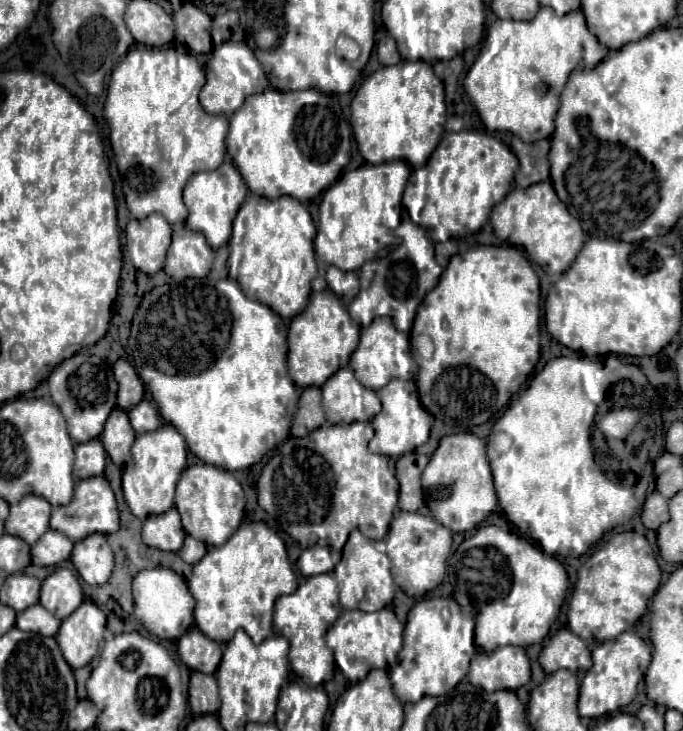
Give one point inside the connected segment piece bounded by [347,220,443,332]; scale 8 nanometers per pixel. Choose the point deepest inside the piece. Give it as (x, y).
(394, 286)

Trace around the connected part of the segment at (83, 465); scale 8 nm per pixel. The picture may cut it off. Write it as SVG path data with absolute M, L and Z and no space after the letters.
M99 438L91 442L83 442L75 446L75 466L73 466L73 476L75 478L91 478L91 476L101 476L105 470L107 454L103 450L103 444Z

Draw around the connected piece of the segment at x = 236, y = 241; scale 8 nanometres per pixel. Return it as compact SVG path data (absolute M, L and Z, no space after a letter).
M251 194L232 224L229 277L241 284L247 298L271 306L281 318L289 320L305 308L311 294L311 280L317 276L313 238L315 226L311 214L299 200L287 196L267 200Z

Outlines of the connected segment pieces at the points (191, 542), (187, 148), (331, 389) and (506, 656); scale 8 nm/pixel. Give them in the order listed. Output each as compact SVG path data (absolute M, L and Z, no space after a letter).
M191 536L185 538L183 542L183 550L179 550L177 554L187 562L187 564L195 564L203 558L203 554L207 552L207 546L201 542L201 540L195 540Z
M135 46L131 48L119 66L111 72L105 100L105 118L111 130L111 148L117 160L117 168L123 180L123 194L129 212L135 218L147 218L147 214L159 212L169 224L187 220L187 206L183 206L183 186L199 170L217 170L225 158L225 136L229 120L225 116L207 114L197 94L205 84L205 70L187 52L179 52L173 46L153 48Z
M351 368L335 372L323 386L323 410L331 424L349 424L357 420L371 420L381 410L375 390L357 382Z
M503 646L495 652L479 652L467 674L473 686L485 692L517 690L531 680L529 658L521 646Z

